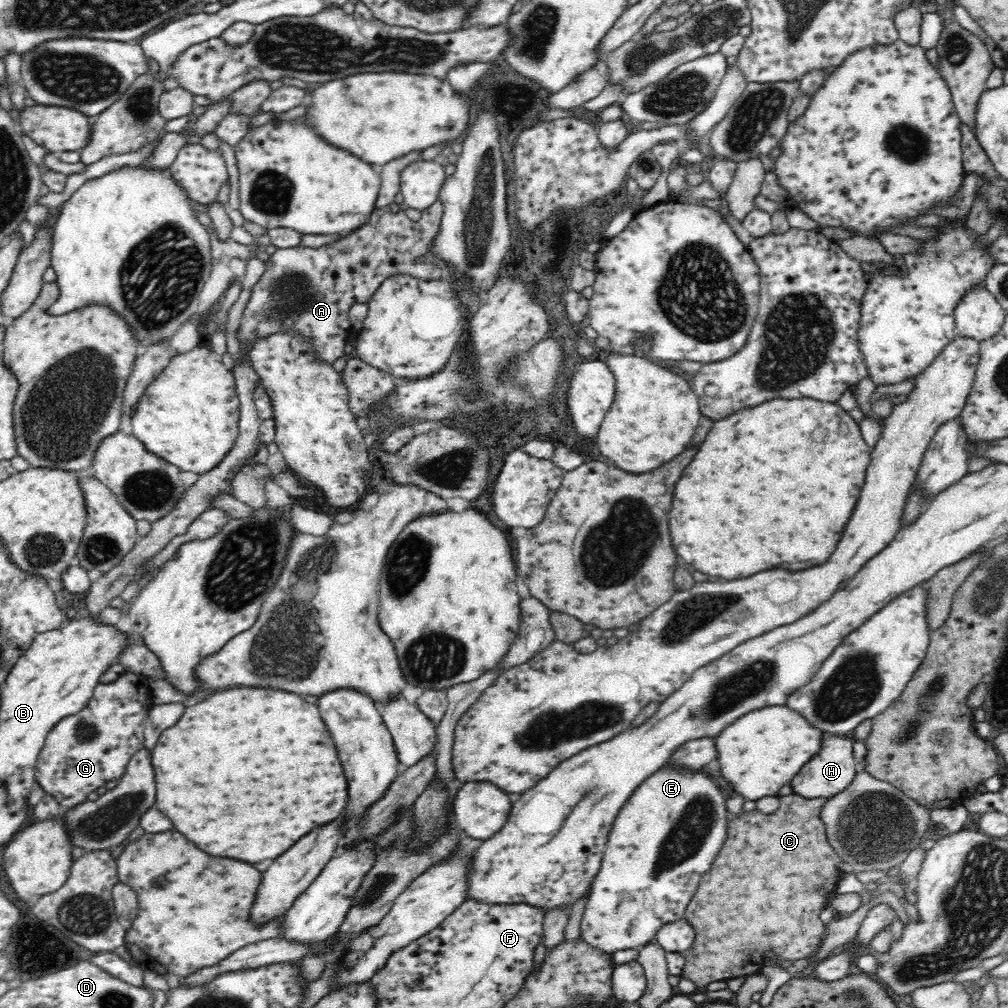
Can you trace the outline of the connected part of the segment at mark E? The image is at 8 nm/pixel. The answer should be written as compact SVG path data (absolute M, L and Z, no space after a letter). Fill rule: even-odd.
M666 763L660 770L652 774L652 776L648 776L648 778L632 792L632 796L626 800L626 804L620 809L618 816L615 816L615 821L613 822L607 839L607 847L604 851L604 858L602 859L600 870L595 876L589 897L585 904L584 914L581 919L581 937L588 944L608 954L613 954L617 950L638 948L638 946L642 946L642 944L646 944L646 942L650 942L654 939L657 931L659 931L662 926L684 919L685 910L692 900L692 897L697 893L700 881L704 874L711 869L716 856L718 856L720 844L726 842L726 836L728 836L726 830L729 821L727 813L726 793L718 786L718 782L714 779L714 775L704 771L702 768L692 770L679 766L679 764Z

